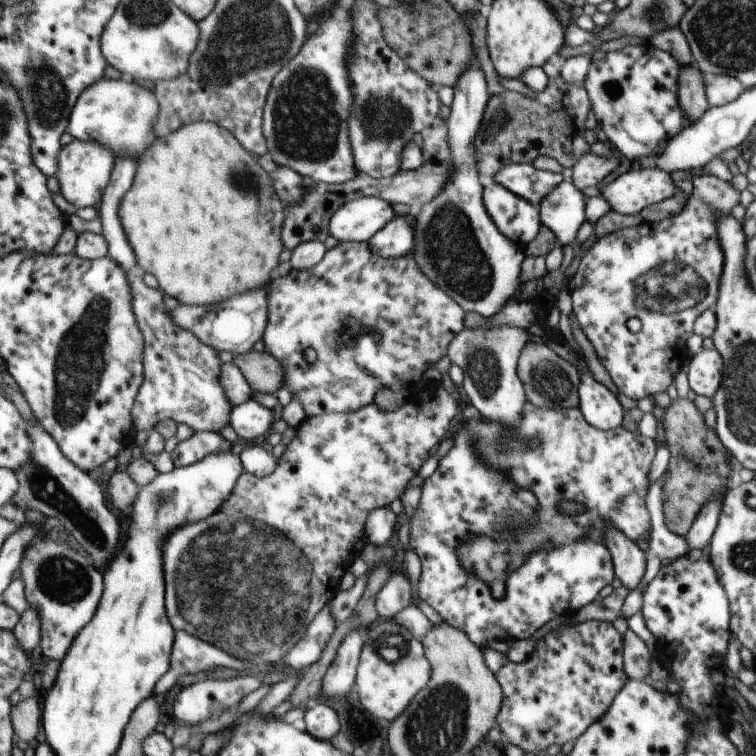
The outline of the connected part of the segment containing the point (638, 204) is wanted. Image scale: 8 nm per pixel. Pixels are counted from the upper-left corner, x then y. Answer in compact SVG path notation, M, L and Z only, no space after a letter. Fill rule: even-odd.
M631 167L600 190L611 210L619 214L637 214L676 193L669 174L661 169Z

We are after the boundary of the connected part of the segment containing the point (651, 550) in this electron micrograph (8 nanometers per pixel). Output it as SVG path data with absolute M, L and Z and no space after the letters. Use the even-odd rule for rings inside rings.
M664 472L658 479L649 483L649 502L651 503L650 517L652 525L650 526L650 542L648 548L643 551L645 558L657 556L657 558L667 558L673 560L684 556L689 551L686 540L671 532L668 526L664 523L662 513L662 487L667 481L667 472Z

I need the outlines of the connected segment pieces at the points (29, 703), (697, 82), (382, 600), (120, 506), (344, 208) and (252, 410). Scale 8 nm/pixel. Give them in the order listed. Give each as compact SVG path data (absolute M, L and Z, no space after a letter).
M16 698L13 704L13 732L17 732L18 740L35 745L41 722L41 706L37 698Z
M691 63L680 70L678 77L679 105L685 112L691 123L698 121L708 109L708 102L704 93L704 82L697 70L691 67Z
M394 566L394 572L383 583L374 598L374 607L379 620L393 620L394 616L410 604L409 584L402 568Z
M124 468L114 472L108 480L109 504L126 515L135 504L141 487L127 474Z
M361 197L341 205L328 222L328 234L337 241L364 242L375 236L395 215L388 202Z
M252 399L235 405L228 418L228 424L237 434L240 442L253 444L255 438L265 436L271 426L271 412L259 406Z

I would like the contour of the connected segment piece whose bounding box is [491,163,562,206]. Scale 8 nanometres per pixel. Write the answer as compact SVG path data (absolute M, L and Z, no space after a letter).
M531 163L508 164L491 179L514 195L537 206L562 181L561 173L538 170Z

